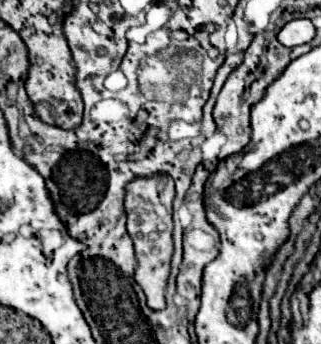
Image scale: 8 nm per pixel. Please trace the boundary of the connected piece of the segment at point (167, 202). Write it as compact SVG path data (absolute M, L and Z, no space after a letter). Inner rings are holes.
M155 176L155 178L137 178L127 188L125 210L127 210L127 230L133 236L135 252L137 252L137 276L135 280L141 284L147 304L153 310L163 310L167 278L171 272L171 256L173 256L173 200L175 200L175 182L171 176Z

